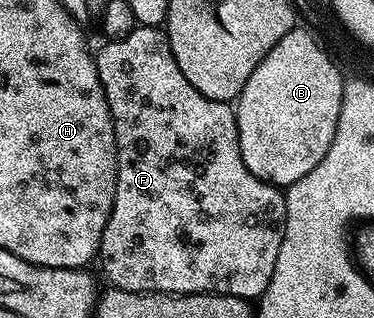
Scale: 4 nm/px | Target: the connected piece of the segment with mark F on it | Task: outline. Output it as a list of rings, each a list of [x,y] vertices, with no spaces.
[[[138,25],[127,36],[122,38],[114,38],[104,43],[106,46],[96,51],[97,71],[99,72],[99,80],[103,84],[103,92],[107,96],[107,104],[109,111],[113,117],[113,131],[115,132],[115,144],[117,145],[117,187],[115,188],[115,204],[111,208],[111,216],[107,220],[107,228],[103,228],[103,236],[101,237],[101,248],[99,251],[99,263],[101,262],[101,270],[109,277],[108,285],[118,290],[158,290],[159,292],[167,292],[168,294],[230,294],[236,298],[244,298],[246,300],[260,299],[261,293],[267,288],[267,284],[271,284],[271,272],[275,272],[275,260],[279,260],[279,244],[283,244],[283,232],[285,231],[285,217],[287,216],[287,208],[285,207],[285,195],[278,187],[273,186],[270,182],[264,182],[262,178],[256,178],[247,168],[247,164],[243,160],[243,152],[239,148],[239,128],[237,127],[237,115],[234,107],[227,102],[219,100],[211,100],[207,96],[203,96],[203,92],[199,92],[187,80],[187,76],[183,76],[183,72],[179,72],[179,64],[175,60],[175,56],[171,52],[171,44],[169,43],[169,35],[164,29],[156,26]]]

